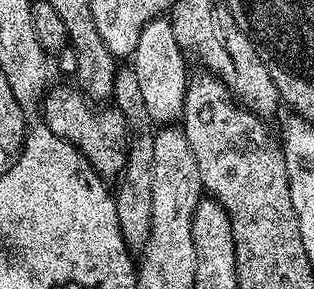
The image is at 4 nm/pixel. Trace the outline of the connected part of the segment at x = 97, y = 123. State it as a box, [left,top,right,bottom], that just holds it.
[41,87,129,181]

